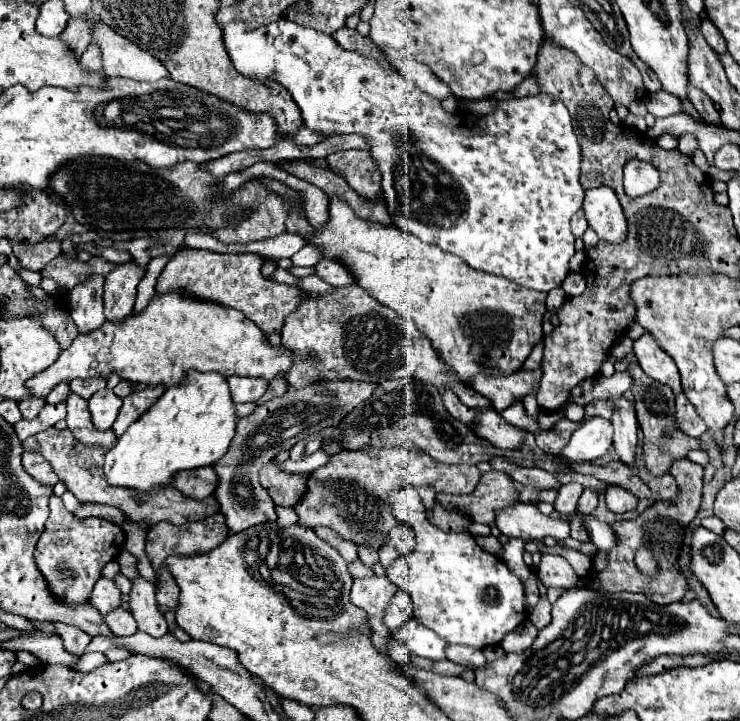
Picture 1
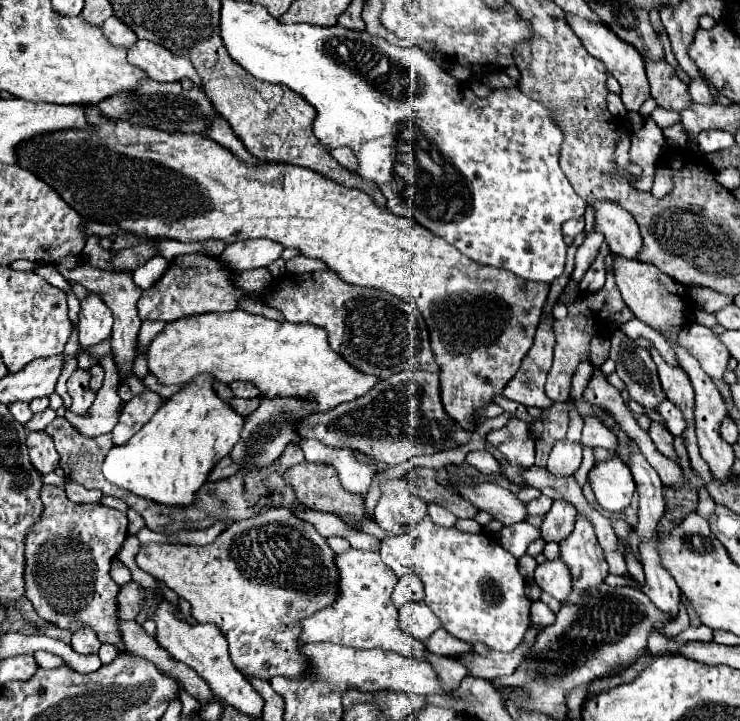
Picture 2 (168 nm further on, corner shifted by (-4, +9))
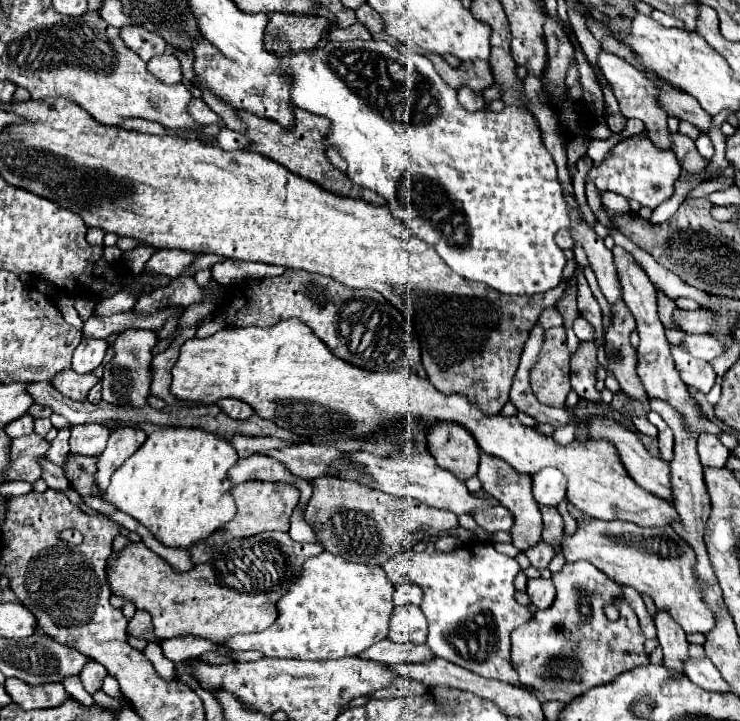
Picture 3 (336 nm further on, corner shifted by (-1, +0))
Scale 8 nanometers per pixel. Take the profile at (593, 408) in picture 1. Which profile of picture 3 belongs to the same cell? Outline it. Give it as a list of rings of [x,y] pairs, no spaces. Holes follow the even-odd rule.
[[[584,341],[580,343],[578,353],[570,361],[570,381],[572,389],[586,401],[602,401],[600,391],[596,389],[596,343]]]

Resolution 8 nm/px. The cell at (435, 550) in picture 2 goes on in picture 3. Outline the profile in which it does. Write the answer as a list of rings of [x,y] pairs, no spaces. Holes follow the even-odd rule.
[[[472,541],[456,551],[404,551],[382,565],[392,585],[408,579],[424,591],[422,613],[428,619],[428,647],[436,657],[466,667],[486,679],[518,683],[510,665],[510,633],[528,623],[532,613],[514,599],[514,577],[520,571],[516,559],[498,553],[490,541]]]

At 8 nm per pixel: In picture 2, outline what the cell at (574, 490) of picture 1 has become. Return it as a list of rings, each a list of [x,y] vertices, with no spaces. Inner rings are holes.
[[[553,502],[551,510],[545,514],[545,520],[541,524],[541,538],[545,542],[561,542],[565,540],[575,526],[577,510],[569,506],[567,502]]]

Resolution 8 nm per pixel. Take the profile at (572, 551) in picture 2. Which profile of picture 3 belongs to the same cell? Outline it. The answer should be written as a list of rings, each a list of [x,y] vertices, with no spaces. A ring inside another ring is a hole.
[[[574,561],[574,563],[566,563],[566,565],[564,565],[564,567],[562,567],[562,569],[560,569],[560,571],[558,571],[558,573],[552,573],[552,581],[554,581],[554,585],[556,585],[556,601],[554,601],[554,603],[552,603],[552,607],[550,607],[550,609],[544,609],[544,611],[536,611],[536,613],[534,613],[534,619],[532,619],[532,621],[528,621],[528,623],[524,623],[524,625],[522,625],[522,627],[518,627],[518,629],[516,629],[516,631],[514,631],[514,633],[512,633],[512,667],[514,667],[514,669],[516,669],[516,671],[518,671],[518,681],[520,681],[520,683],[522,683],[522,685],[528,685],[528,687],[534,687],[534,689],[538,689],[538,691],[542,691],[542,693],[544,693],[544,697],[546,697],[546,699],[550,699],[550,701],[552,701],[552,699],[558,699],[558,701],[570,701],[570,699],[574,699],[574,697],[578,697],[578,695],[582,695],[582,693],[586,693],[586,691],[588,691],[588,689],[592,689],[592,687],[596,687],[596,685],[602,685],[602,683],[610,683],[610,681],[614,681],[614,679],[616,679],[616,677],[618,677],[618,675],[620,675],[620,673],[624,673],[624,671],[630,671],[630,669],[634,669],[634,667],[638,667],[638,665],[646,665],[646,663],[650,663],[650,661],[648,661],[648,657],[646,657],[646,653],[644,653],[644,637],[642,637],[642,631],[640,631],[640,625],[638,625],[638,617],[636,617],[636,615],[634,615],[634,611],[632,611],[632,609],[630,609],[630,605],[628,605],[628,603],[624,603],[624,599],[622,599],[622,593],[620,593],[620,587],[618,587],[618,585],[616,585],[616,583],[614,583],[614,581],[612,581],[612,579],[610,579],[610,577],[606,577],[606,575],[604,575],[604,573],[602,573],[602,571],[598,571],[598,569],[596,569],[596,567],[594,567],[594,565],[592,565],[592,563],[588,563],[588,561]],[[614,597],[620,597],[620,599],[622,599],[622,605],[620,605],[620,609],[618,609],[618,611],[620,611],[620,619],[618,619],[618,621],[608,621],[608,619],[606,619],[606,615],[604,615],[604,605],[606,605],[606,603],[612,603],[612,599],[614,599]],[[560,659],[564,659],[564,665],[568,665],[568,669],[564,669],[564,677],[560,677],[560,667],[558,667],[558,663],[560,663]]]

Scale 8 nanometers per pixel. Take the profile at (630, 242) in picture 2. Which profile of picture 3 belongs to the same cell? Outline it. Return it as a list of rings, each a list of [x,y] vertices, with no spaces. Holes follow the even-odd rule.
[[[618,245],[612,249],[612,253],[614,253],[614,263],[616,263],[616,269],[618,269],[618,275],[620,275],[620,283],[622,283],[622,299],[628,305],[628,309],[632,311],[632,315],[636,317],[636,323],[638,323],[638,335],[640,335],[638,375],[640,375],[640,379],[644,383],[644,389],[646,389],[648,397],[664,399],[666,403],[676,407],[686,417],[686,423],[688,423],[690,431],[694,431],[694,433],[704,433],[704,431],[722,433],[716,423],[704,421],[698,415],[696,407],[690,403],[688,387],[686,387],[686,383],[682,383],[682,379],[680,379],[680,375],[678,375],[678,371],[674,367],[674,361],[672,361],[672,355],[670,355],[670,345],[668,345],[666,335],[664,335],[664,325],[658,319],[656,287],[650,283],[648,275],[638,265],[638,261],[634,259],[632,253],[628,253],[624,247],[618,247]]]

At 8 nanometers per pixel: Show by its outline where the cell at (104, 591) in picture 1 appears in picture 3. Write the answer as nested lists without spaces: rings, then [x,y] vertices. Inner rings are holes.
[[[136,611],[134,617],[128,621],[128,635],[140,637],[146,641],[158,641],[154,631],[152,631],[152,621],[148,611]]]

